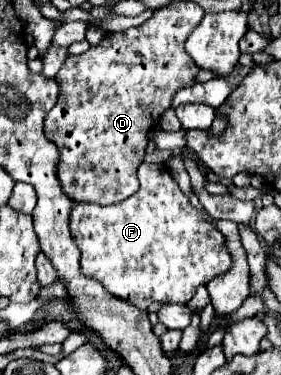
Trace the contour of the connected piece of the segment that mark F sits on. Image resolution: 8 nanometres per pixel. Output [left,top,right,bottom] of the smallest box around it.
[71,162,233,310]

